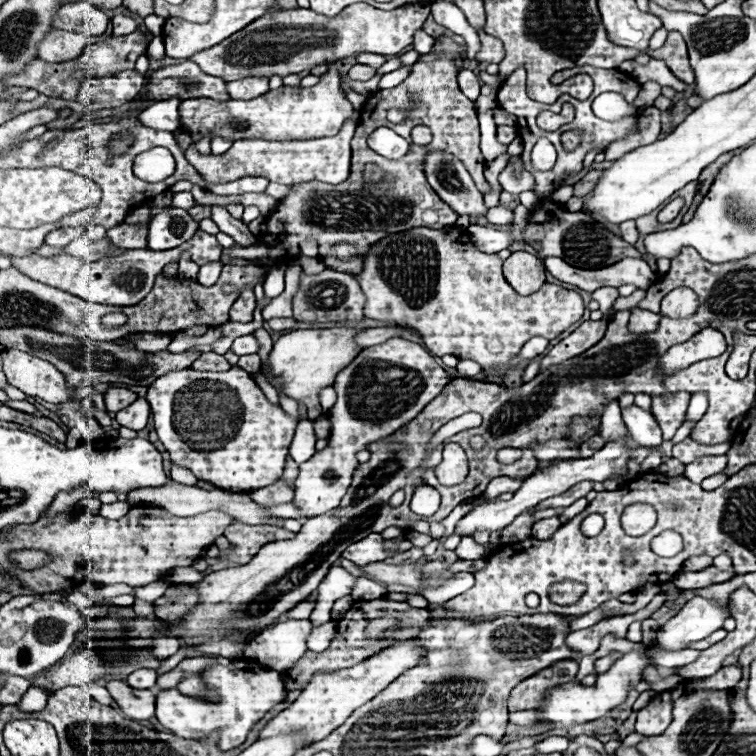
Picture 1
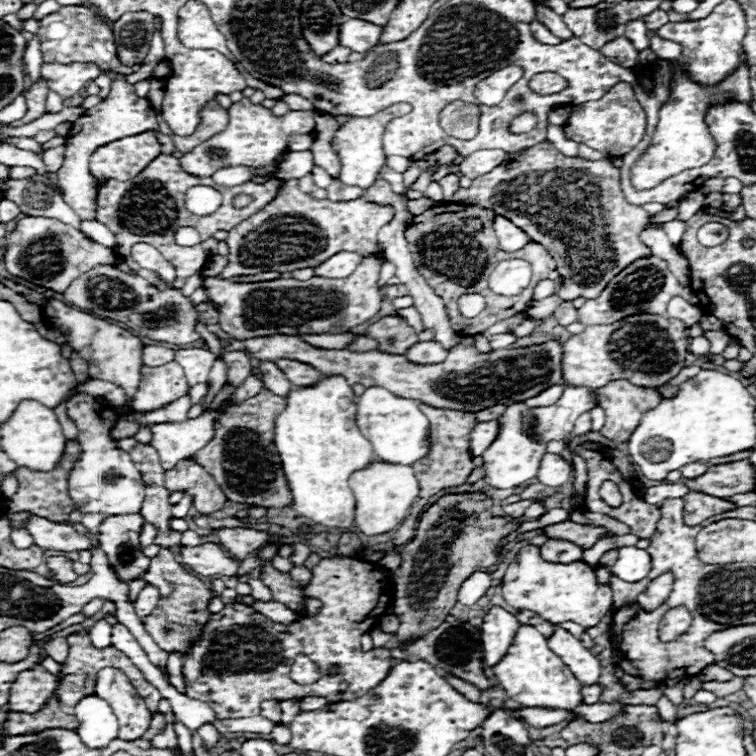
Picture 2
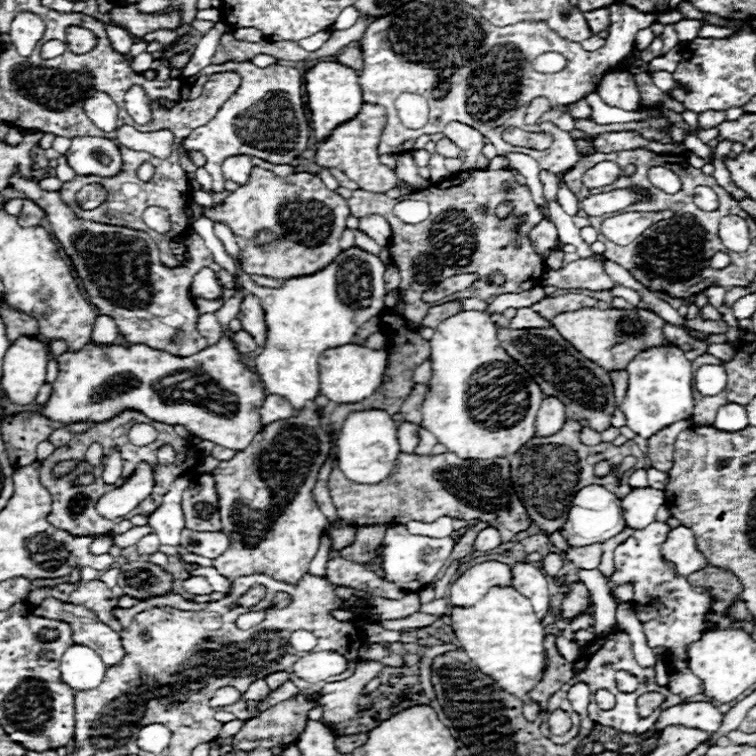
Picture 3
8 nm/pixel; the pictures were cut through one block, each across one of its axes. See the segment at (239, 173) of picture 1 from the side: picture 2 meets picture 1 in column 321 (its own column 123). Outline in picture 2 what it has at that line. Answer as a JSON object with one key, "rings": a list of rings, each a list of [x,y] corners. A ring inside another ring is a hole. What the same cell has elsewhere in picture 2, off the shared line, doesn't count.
{"rings":[[[148,130],[130,138],[120,138],[108,146],[100,146],[92,156],[90,170],[96,178],[104,176],[110,180],[126,182],[144,170],[154,158],[160,156],[160,142],[156,132]]]}

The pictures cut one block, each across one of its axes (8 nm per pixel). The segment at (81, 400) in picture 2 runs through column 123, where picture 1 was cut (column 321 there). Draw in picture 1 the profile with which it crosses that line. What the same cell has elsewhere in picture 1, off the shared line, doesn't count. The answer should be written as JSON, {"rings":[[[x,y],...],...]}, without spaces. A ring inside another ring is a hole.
{"rings":[[[392,338],[384,344],[364,348],[358,354],[358,358],[354,358],[354,362],[350,366],[346,366],[346,370],[342,370],[336,376],[334,388],[336,388],[338,400],[330,408],[330,440],[328,440],[328,446],[324,450],[316,452],[308,462],[300,464],[300,474],[296,478],[294,504],[302,510],[302,514],[312,518],[312,516],[318,516],[322,512],[336,508],[340,504],[342,496],[346,494],[350,482],[352,482],[354,470],[360,464],[356,460],[356,454],[360,450],[366,450],[366,446],[370,442],[378,442],[378,440],[394,434],[402,426],[406,426],[412,418],[416,418],[416,414],[420,414],[424,410],[424,406],[430,400],[434,400],[442,392],[442,388],[446,384],[448,384],[446,370],[436,362],[436,358],[424,346],[420,346],[416,342],[410,342],[410,340],[404,340],[404,338]]]}

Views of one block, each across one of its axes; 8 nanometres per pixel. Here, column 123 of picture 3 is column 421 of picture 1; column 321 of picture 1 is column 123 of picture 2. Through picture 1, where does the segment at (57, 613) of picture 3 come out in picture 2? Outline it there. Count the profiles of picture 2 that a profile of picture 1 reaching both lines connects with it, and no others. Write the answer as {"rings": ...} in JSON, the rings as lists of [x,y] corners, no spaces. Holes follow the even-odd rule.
{"rings":[[[100,670],[96,680],[96,696],[104,698],[112,706],[112,712],[116,714],[120,726],[118,736],[122,740],[138,740],[150,728],[152,712],[122,670]]]}

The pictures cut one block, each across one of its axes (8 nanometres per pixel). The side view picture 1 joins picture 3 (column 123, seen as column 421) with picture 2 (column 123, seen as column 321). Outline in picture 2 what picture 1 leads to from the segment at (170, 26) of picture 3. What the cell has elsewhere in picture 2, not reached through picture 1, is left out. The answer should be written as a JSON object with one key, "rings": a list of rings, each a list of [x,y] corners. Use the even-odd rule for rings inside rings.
{"rings":[[[126,12],[112,24],[118,60],[126,66],[142,64],[154,34],[154,16],[148,12]]]}

